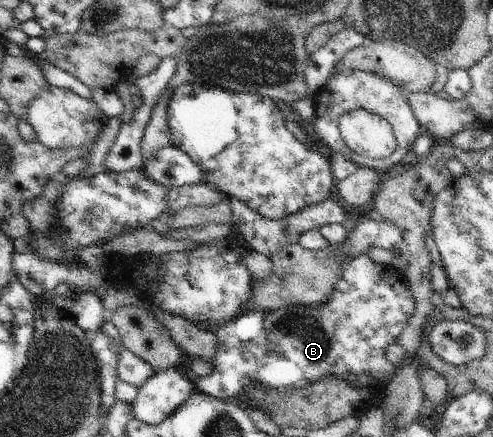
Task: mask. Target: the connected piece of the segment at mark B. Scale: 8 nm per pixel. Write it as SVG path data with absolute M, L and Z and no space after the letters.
M366 253L360 254L345 264L335 291L319 309L307 306L287 306L273 311L250 308L218 330L219 347L217 357L212 361L214 370L211 375L198 377L195 388L220 400L237 402L244 398L246 388L260 389L259 384L279 390L302 388L306 383L326 376L342 378L364 373L378 381L380 378L390 381L398 366L385 359L384 349L399 337L414 309L413 292L404 274L390 264L374 262Z

